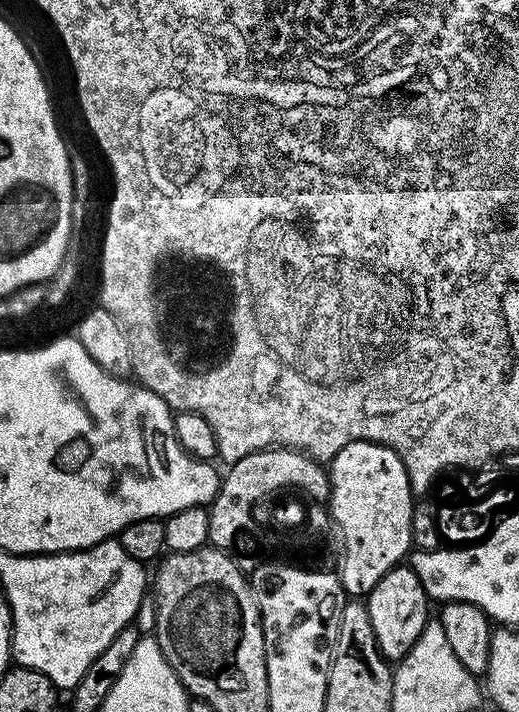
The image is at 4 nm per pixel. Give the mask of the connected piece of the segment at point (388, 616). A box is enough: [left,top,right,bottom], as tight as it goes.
[366,566,430,662]

